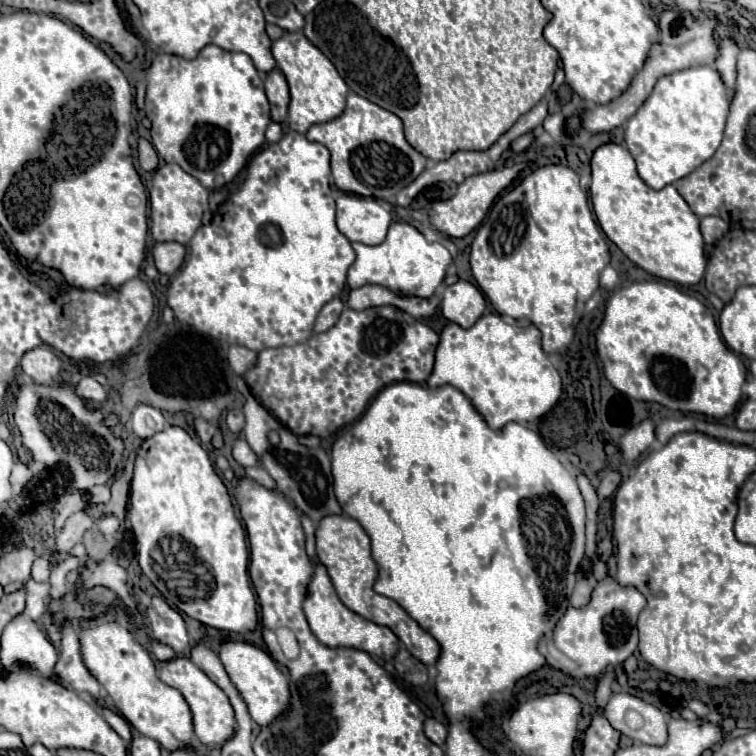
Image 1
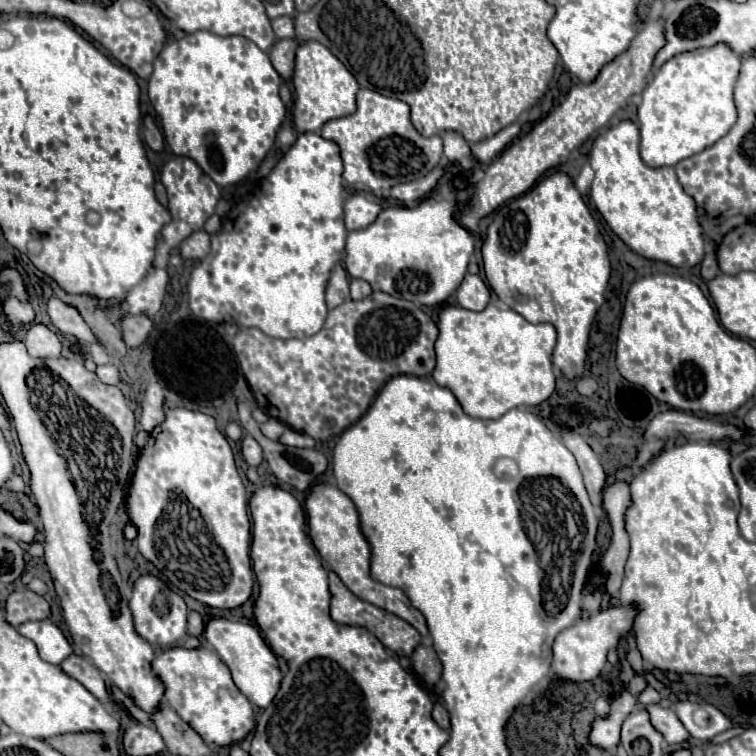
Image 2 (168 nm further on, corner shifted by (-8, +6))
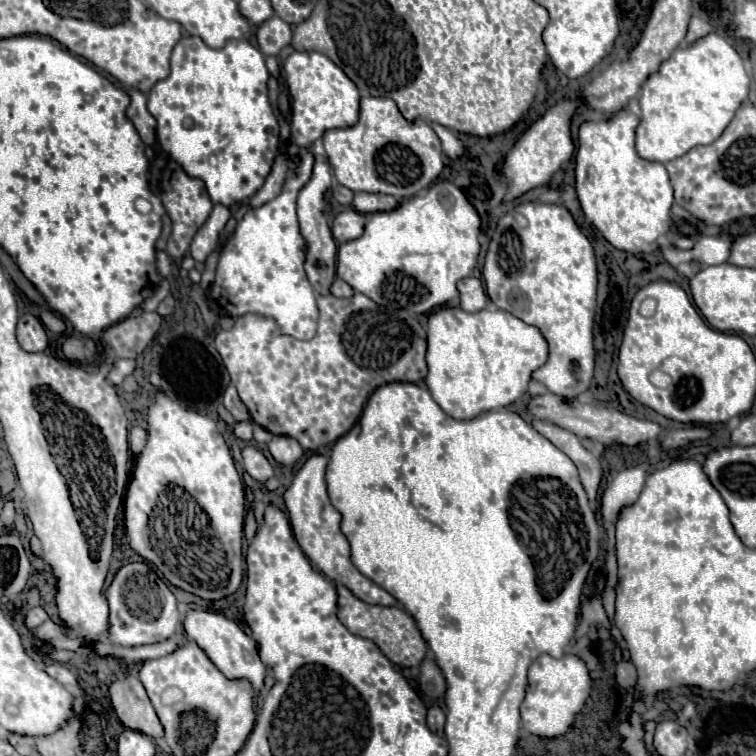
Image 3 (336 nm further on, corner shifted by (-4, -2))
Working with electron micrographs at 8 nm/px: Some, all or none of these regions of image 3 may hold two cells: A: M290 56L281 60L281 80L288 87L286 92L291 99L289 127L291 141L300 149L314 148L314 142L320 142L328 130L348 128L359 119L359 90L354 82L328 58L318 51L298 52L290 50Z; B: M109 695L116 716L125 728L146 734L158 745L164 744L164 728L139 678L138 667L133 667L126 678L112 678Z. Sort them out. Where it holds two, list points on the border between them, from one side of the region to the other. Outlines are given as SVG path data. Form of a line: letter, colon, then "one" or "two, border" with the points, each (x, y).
A: one
B: one

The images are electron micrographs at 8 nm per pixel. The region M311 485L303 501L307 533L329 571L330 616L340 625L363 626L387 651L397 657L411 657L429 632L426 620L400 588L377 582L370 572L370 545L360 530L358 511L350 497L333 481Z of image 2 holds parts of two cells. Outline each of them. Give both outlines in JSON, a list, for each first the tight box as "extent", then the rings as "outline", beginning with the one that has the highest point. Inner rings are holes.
[{"extent":[303,481,429,639],"outline":[[[330,481],[330,484],[318,486],[321,484],[311,485],[311,489],[307,491],[307,496],[303,501],[303,507],[307,517],[308,536],[328,571],[335,572],[352,594],[374,606],[378,606],[378,608],[391,612],[391,614],[400,616],[400,618],[412,624],[423,639],[428,638],[429,632],[424,616],[412,606],[404,591],[377,582],[372,578],[370,545],[368,545],[366,537],[360,530],[358,511],[350,497],[340,491],[333,481]]]},{"extent":[329,571,423,658],"outline":[[[329,571],[329,590],[331,593],[330,616],[332,620],[340,625],[366,627],[396,658],[400,656],[411,657],[414,649],[422,643],[423,638],[412,624],[406,622],[400,616],[391,614],[391,612],[378,608],[378,606],[374,606],[352,594],[333,571]]]}]

